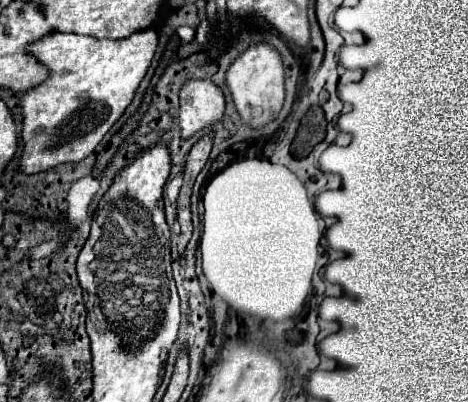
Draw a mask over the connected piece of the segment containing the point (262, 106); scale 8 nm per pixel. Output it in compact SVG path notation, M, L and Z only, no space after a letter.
M265 42L251 44L233 60L233 64L227 70L227 86L233 94L235 108L241 114L241 120L251 128L261 128L273 118L277 118L285 96L283 82L285 82L285 66L281 54L271 44Z

